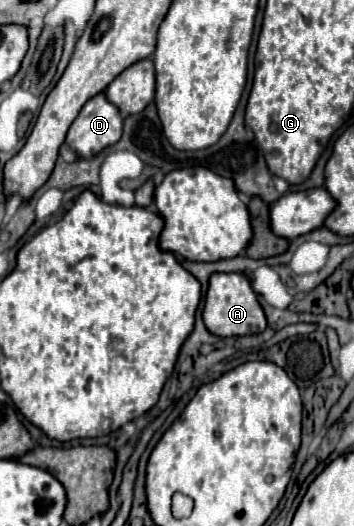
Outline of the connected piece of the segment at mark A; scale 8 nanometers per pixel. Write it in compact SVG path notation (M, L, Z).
M214 273L210 277L210 287L206 293L206 305L202 317L206 329L218 337L258 335L266 329L266 315L258 301L258 295L254 293L252 283L240 273Z

